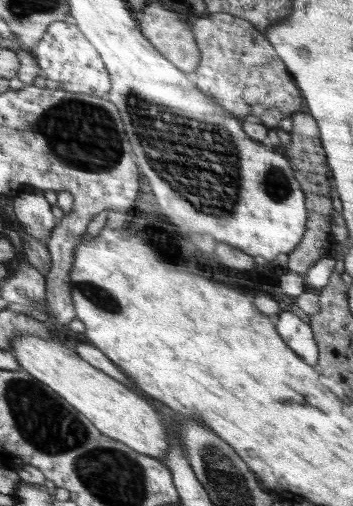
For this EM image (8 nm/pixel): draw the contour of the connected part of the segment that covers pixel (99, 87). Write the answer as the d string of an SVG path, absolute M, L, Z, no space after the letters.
M68 21L52 24L34 53L43 67L42 76L46 77L55 88L74 93L95 94L100 97L111 92L113 88L112 74L100 50L77 24Z

